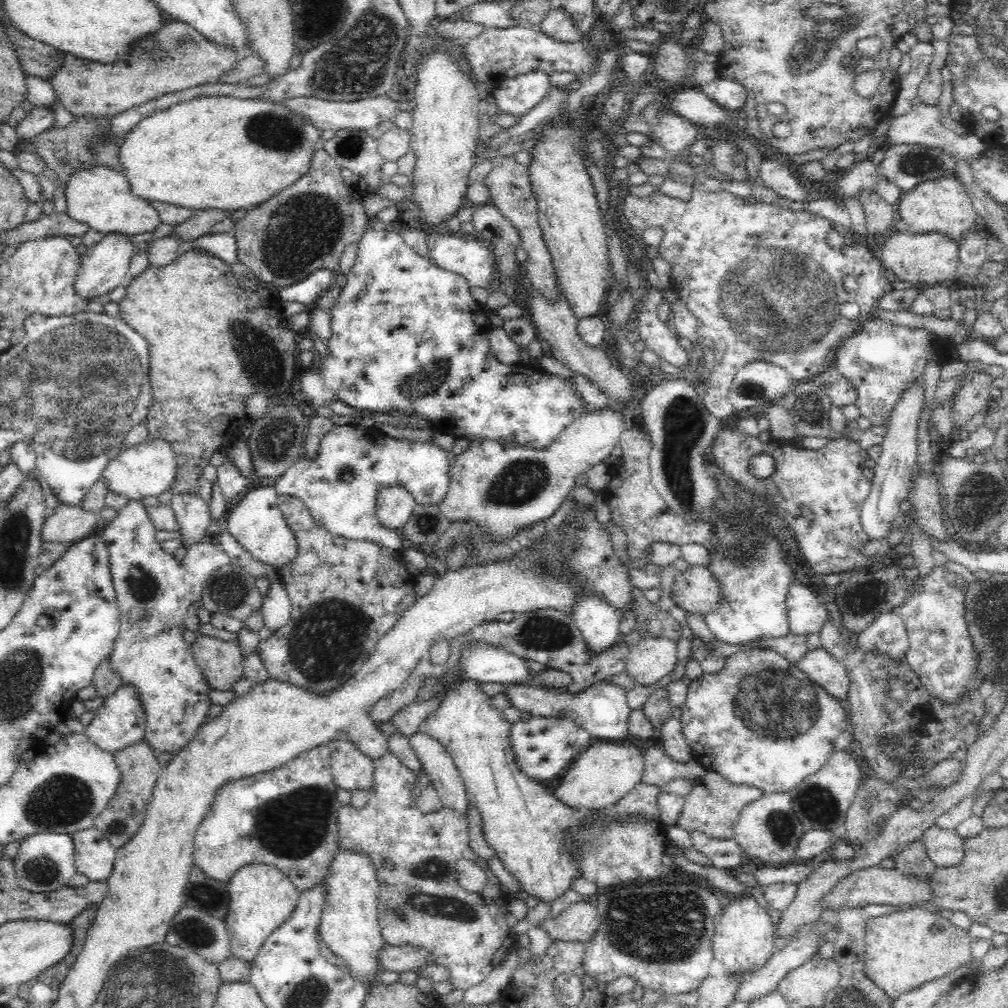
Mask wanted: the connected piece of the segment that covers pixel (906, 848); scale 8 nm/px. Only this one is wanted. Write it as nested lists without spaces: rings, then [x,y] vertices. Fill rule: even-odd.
[[[917,839],[902,846],[893,855],[895,867],[902,872],[909,872],[923,878],[931,878],[936,868],[938,868],[927,855],[924,842]]]

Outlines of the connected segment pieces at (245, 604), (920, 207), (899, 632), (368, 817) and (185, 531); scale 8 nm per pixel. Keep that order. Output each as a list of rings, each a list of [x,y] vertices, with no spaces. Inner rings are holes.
[[[229,563],[227,566],[218,568],[205,583],[201,597],[204,608],[209,612],[219,612],[231,618],[238,618],[242,622],[246,621],[252,610],[263,605],[263,599],[256,589],[255,580],[252,574],[239,565]]]
[[[942,176],[938,180],[918,182],[912,190],[903,192],[896,204],[898,218],[904,219],[912,233],[944,233],[952,240],[960,241],[966,233],[977,213],[966,187],[954,176]]]
[[[895,610],[884,611],[854,641],[864,652],[887,654],[902,662],[910,645],[906,626]]]
[[[390,751],[374,760],[373,765],[372,786],[366,804],[363,807],[341,804],[338,809],[339,848],[361,850],[375,866],[382,886],[377,911],[384,942],[390,946],[410,945],[428,950],[434,964],[441,964],[450,972],[452,978],[448,982],[453,988],[466,991],[480,984],[494,966],[500,964],[502,955],[515,945],[513,930],[506,924],[506,907],[510,898],[491,871],[489,860],[478,856],[469,845],[469,816],[466,812],[447,806],[436,812],[422,812],[412,799],[412,791],[416,786],[422,787],[425,780],[404,766]],[[460,859],[471,860],[483,867],[487,881],[480,892],[468,892],[454,879],[454,866]]]
[[[199,492],[173,493],[169,505],[176,515],[179,539],[186,550],[208,536],[208,527],[213,518],[208,510],[208,502]]]

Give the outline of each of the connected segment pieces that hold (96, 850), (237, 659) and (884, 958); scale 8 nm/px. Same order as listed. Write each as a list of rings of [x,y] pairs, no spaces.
[[[95,826],[78,830],[71,835],[74,842],[74,860],[77,872],[87,876],[90,881],[106,881],[114,866],[116,848],[106,839],[106,835]]]
[[[197,634],[197,638],[190,644],[190,651],[192,651],[192,658],[196,667],[202,670],[204,679],[208,681],[211,689],[216,691],[230,691],[232,682],[243,674],[243,660],[244,655],[240,653],[238,645],[232,640],[219,640],[218,638],[211,638]]]
[[[921,905],[865,917],[865,973],[892,999],[965,966],[970,954],[969,931],[952,924],[940,912],[930,912]]]

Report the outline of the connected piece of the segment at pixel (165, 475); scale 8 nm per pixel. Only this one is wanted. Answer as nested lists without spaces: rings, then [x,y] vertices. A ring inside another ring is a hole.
[[[149,438],[147,441],[122,449],[108,461],[100,477],[106,481],[108,490],[136,500],[146,496],[158,497],[170,489],[176,470],[176,459],[171,444],[162,439]]]

